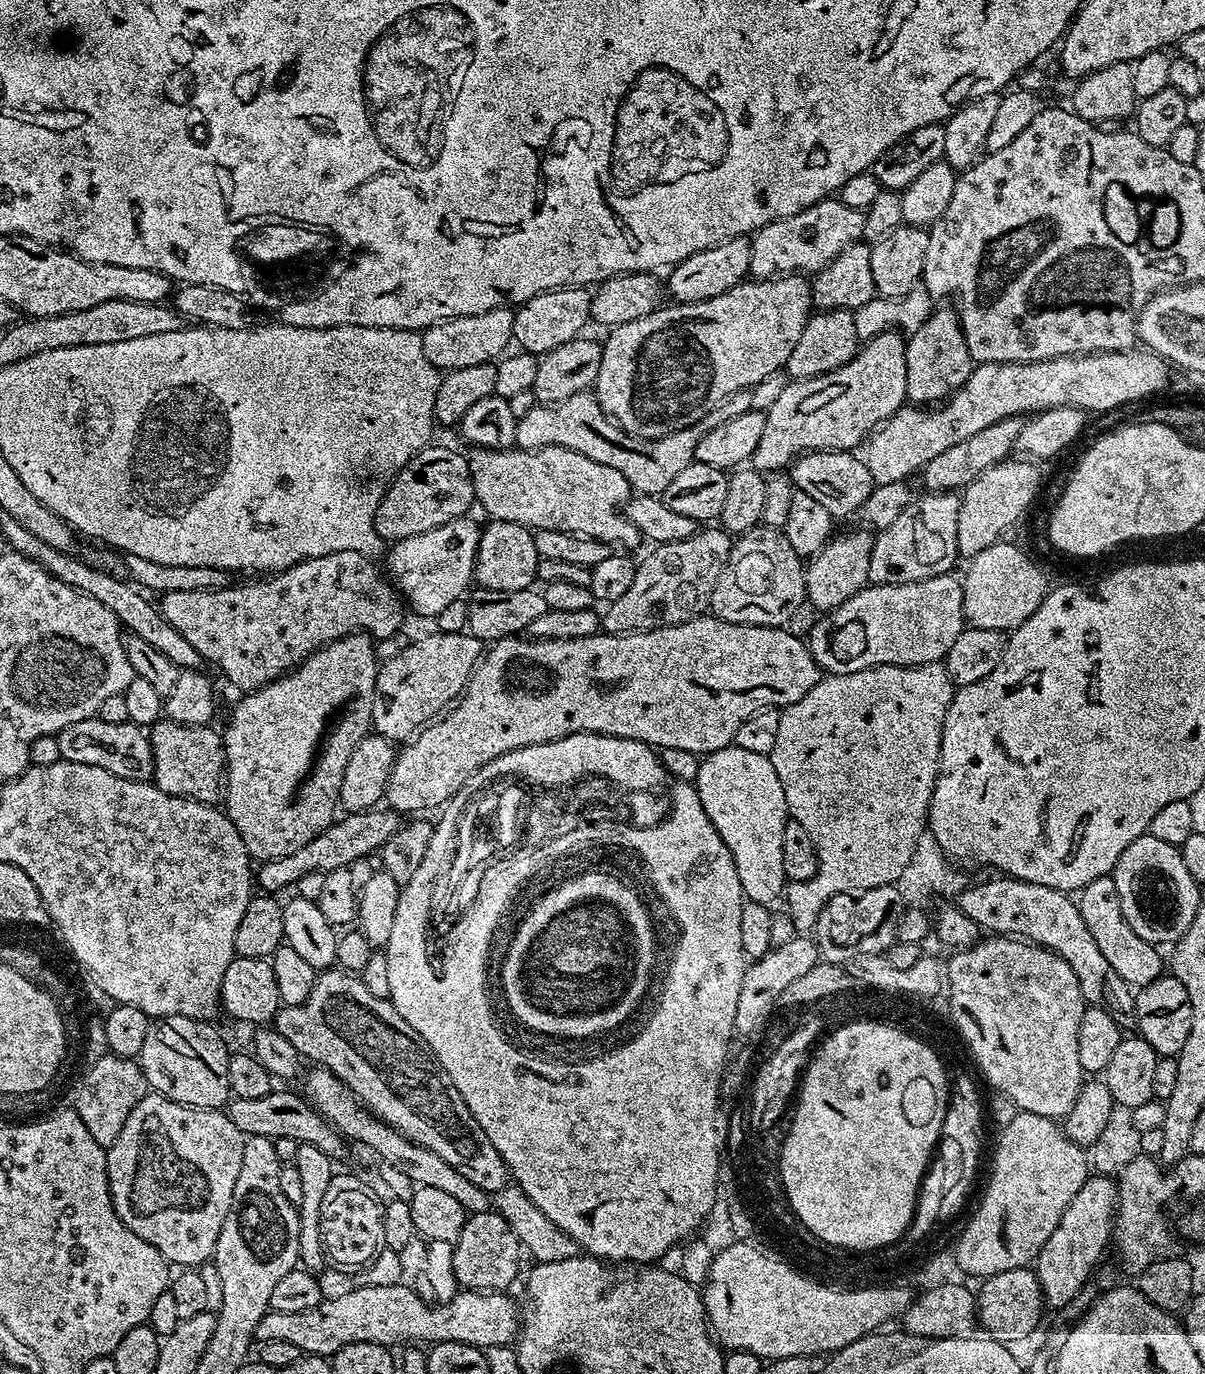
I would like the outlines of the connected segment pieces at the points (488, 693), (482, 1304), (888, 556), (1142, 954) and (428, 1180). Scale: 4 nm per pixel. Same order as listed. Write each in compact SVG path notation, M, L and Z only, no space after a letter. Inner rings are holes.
M701 614L681 624L655 628L649 632L601 631L597 635L586 638L562 638L561 640L534 640L519 635L495 641L489 647L492 649L489 652L487 649L481 655L480 662L472 671L472 676L468 679L468 687L458 703L447 709L431 724L421 728L411 740L397 751L396 761L388 779L387 807L401 814L407 814L407 812L412 812L408 814L424 814L427 813L424 812L427 808L437 807L436 809L439 809L447 804L454 794L458 794L458 790L464 788L468 779L477 770L489 764L494 758L498 758L510 750L518 750L531 744L549 744L579 732L597 732L603 736L641 740L643 744L651 744L657 750L673 748L674 750L690 750L697 754L707 754L729 747L735 741L738 726L742 726L742 722L746 722L746 718L750 718L750 714L763 708L783 709L785 704L798 702L798 698L802 698L802 694L814 690L814 686L822 678L820 663L812 657L812 651L808 648L807 643L801 637L799 640L794 633L787 632L788 630L784 626L771 628L770 626L754 626L753 624L735 624L711 614Z
M401 1282L394 1286L370 1286L361 1283L360 1288L352 1288L349 1292L344 1292L341 1296L329 1295L321 1300L314 1310L290 1310L289 1312L269 1311L258 1322L256 1327L256 1340L260 1344L266 1342L290 1342L298 1346L302 1354L309 1356L323 1356L331 1358L336 1355L342 1346L350 1346L354 1342L370 1342L371 1344L392 1344L407 1345L409 1342L422 1342L418 1340L428 1340L427 1342L462 1342L475 1348L485 1350L503 1344L511 1345L517 1339L522 1323L521 1313L518 1311L518 1304L508 1297L503 1291L498 1292L474 1292L471 1290L460 1290L456 1296L451 1298L446 1304L427 1304L426 1301L416 1293L415 1287Z
M928 492L917 495L902 510L902 515L886 530L875 533L873 552L870 554L869 581L874 584L905 584L951 573L952 563L958 560L958 510L960 496L956 492Z
M1111 875L1102 878L1094 878L1085 888L1078 893L1078 903L1082 922L1086 922L1086 930L1094 938L1098 950L1102 950L1106 962L1133 989L1145 988L1150 982L1154 982L1165 971L1166 964L1160 961L1161 949L1155 944L1146 942L1134 930L1130 930L1130 922L1122 914L1122 902L1118 902L1118 886L1114 886Z
M319 1066L313 1067L311 1070L313 1072L304 1080L305 1089L303 1088L303 1091L316 1111L341 1136L349 1141L357 1140L358 1143L365 1144L370 1151L377 1152L394 1171L401 1172L408 1180L413 1180L413 1185L422 1188L434 1186L434 1190L443 1190L445 1194L451 1194L457 1202L462 1202L465 1213L489 1211L489 1192L474 1186L474 1182L470 1182L470 1178L462 1178L462 1174L458 1174L458 1170L454 1170L454 1166L450 1166L450 1162L442 1162L442 1158L438 1158L438 1154L418 1146L414 1141L405 1138L401 1132L391 1128L389 1124L382 1122L374 1113L363 1107L360 1101L353 1096L352 1091L330 1070Z

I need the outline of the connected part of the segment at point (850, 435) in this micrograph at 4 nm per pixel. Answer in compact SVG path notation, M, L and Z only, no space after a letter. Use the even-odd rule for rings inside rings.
M899 331L883 332L867 341L846 366L814 378L789 379L774 404L764 412L766 426L752 455L751 467L764 474L776 474L806 452L859 449L885 420L905 407L905 343Z

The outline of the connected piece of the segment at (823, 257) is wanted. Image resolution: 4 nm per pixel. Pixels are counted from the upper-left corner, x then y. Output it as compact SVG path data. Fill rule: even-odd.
M839 198L820 200L814 206L802 210L790 218L775 220L759 228L751 237L752 245L750 246L748 271L759 281L771 280L781 274L815 274L821 272L830 261L838 258L838 254L842 254L842 250L846 250L846 246L864 240L865 226L866 218L861 209L846 206Z

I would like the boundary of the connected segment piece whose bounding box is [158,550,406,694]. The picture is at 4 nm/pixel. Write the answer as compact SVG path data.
M338 550L334 554L322 554L318 558L298 562L282 572L271 575L269 578L253 579L256 580L253 584L239 584L238 582L233 586L219 588L218 590L174 590L173 592L165 592L159 597L158 607L160 613L166 618L166 622L170 622L170 626L174 626L174 630L178 630L178 634L182 634L182 638L186 638L186 642L190 642L190 646L194 646L194 650L198 650L201 661L208 663L209 660L234 687L241 688L239 691L247 694L255 692L257 688L265 688L270 682L288 675L311 652L317 652L330 642L341 640L343 636L353 636L355 632L363 632L371 636L373 641L381 642L380 640L390 639L403 626L404 612L406 613L405 601L402 599L400 592L390 583L389 577L384 572L382 574L376 569L376 564L375 559L358 554L354 550Z

